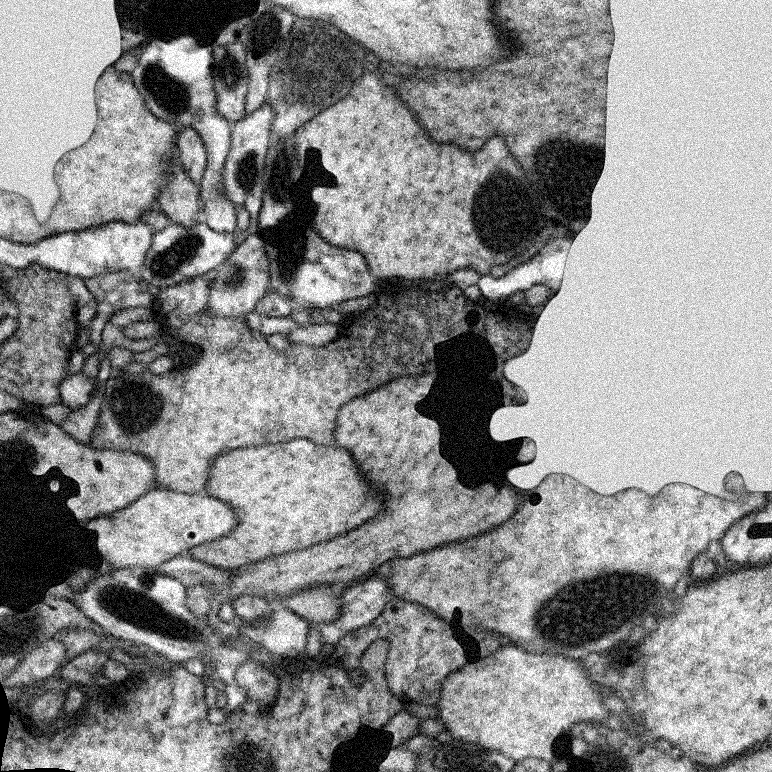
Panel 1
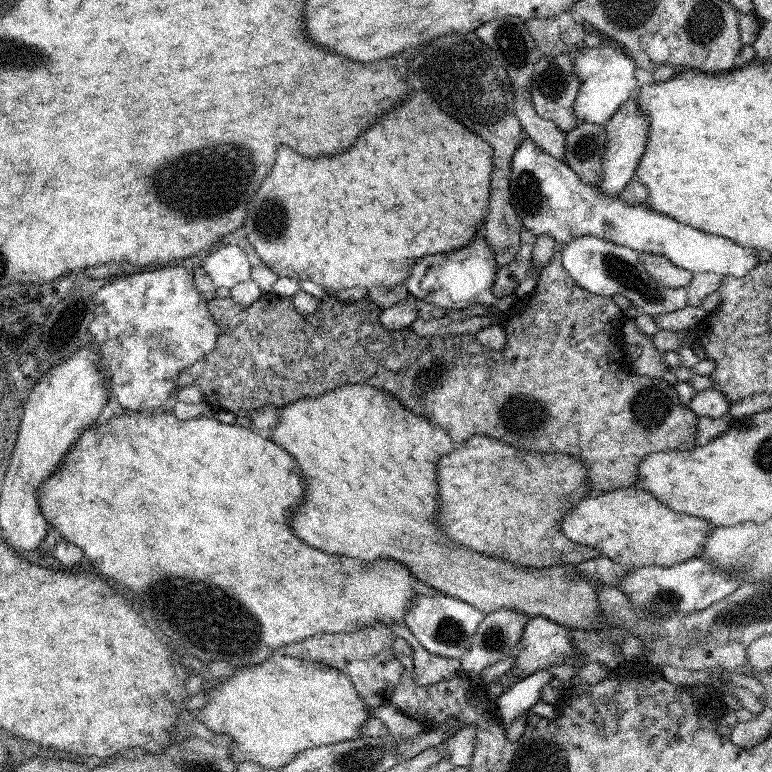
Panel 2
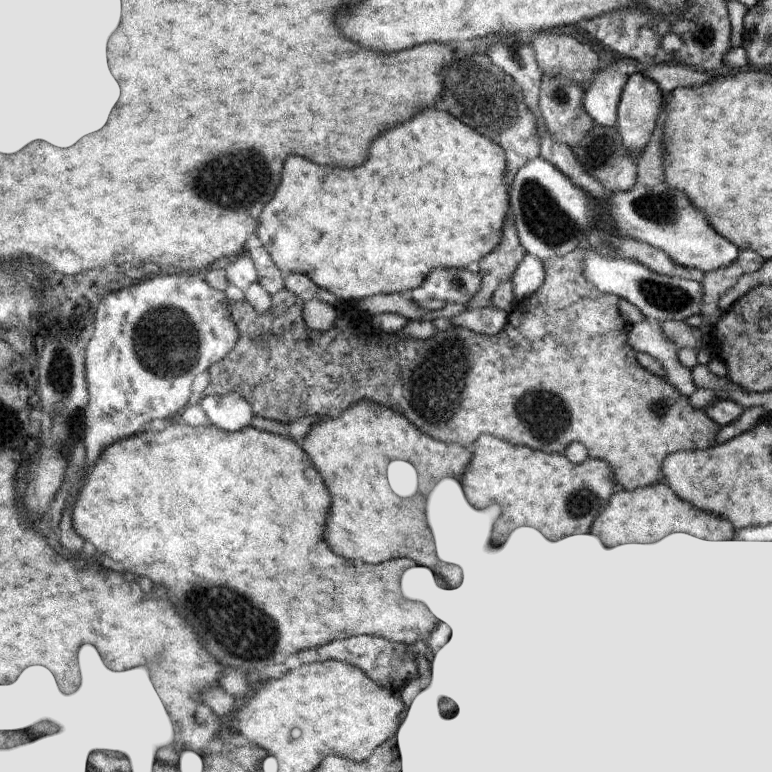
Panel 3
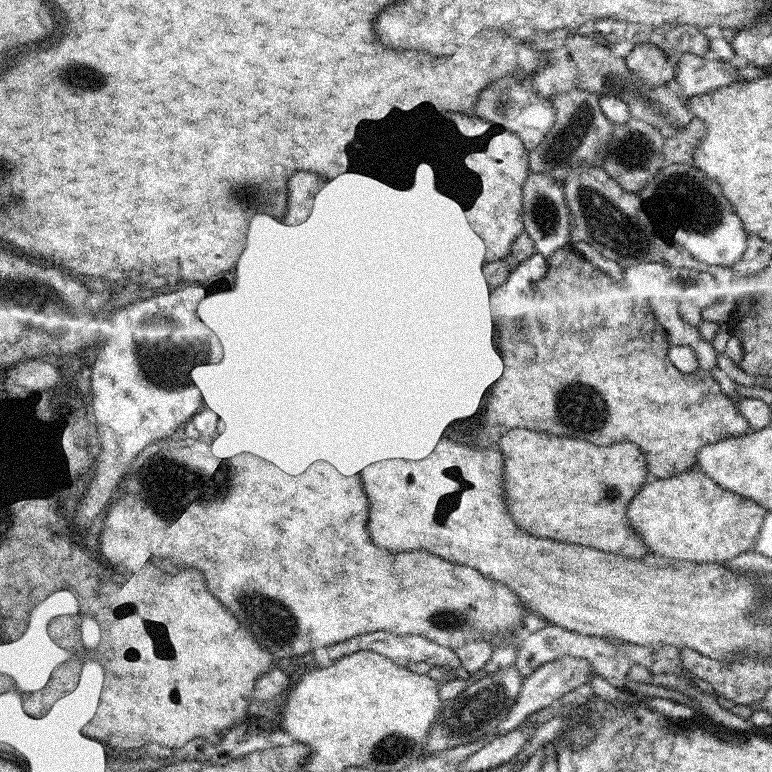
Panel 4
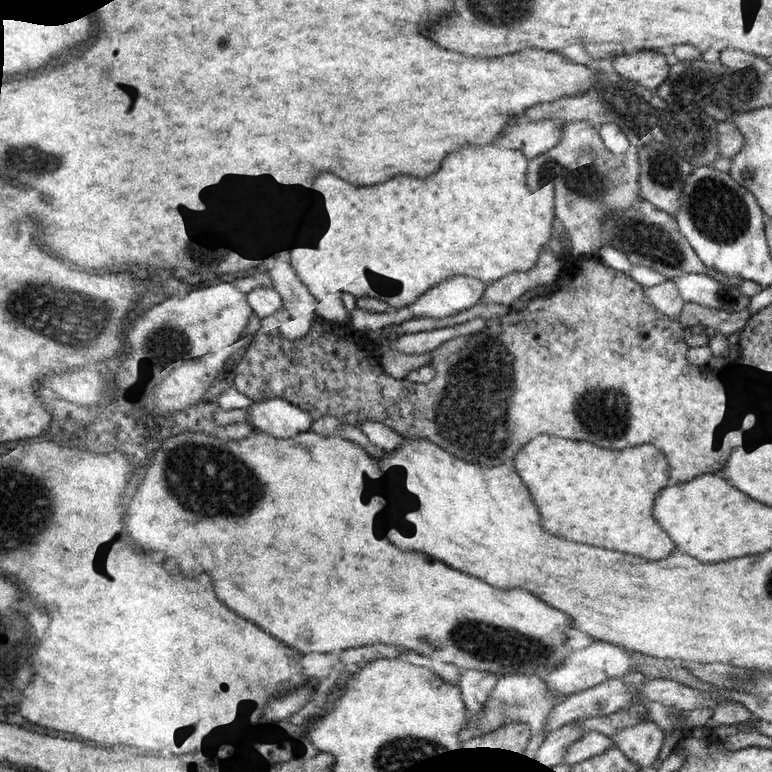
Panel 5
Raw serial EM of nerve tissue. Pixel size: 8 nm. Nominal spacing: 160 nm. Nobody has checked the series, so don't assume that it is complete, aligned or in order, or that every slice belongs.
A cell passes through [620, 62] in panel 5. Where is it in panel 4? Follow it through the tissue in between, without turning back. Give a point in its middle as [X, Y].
[654, 68]

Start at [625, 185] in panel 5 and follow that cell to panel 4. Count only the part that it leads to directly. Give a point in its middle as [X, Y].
[582, 138]

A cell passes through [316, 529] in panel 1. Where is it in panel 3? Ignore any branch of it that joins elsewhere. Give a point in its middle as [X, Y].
[541, 505]

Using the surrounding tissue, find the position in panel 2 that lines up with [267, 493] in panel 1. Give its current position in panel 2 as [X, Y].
[504, 493]

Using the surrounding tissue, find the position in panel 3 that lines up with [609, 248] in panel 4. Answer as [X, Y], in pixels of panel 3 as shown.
[607, 258]

